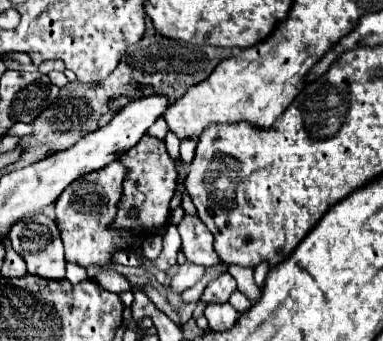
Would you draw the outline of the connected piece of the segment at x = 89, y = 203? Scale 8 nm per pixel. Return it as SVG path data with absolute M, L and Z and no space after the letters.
M113 162L105 166L105 170L97 170L97 174L87 174L85 178L77 178L61 198L55 202L55 224L61 232L61 240L65 244L65 260L75 262L83 268L89 266L111 266L113 254L125 248L131 248L133 244L141 242L145 234L129 232L129 230L115 230L111 228L117 204L123 194L123 180L129 170L121 162Z

